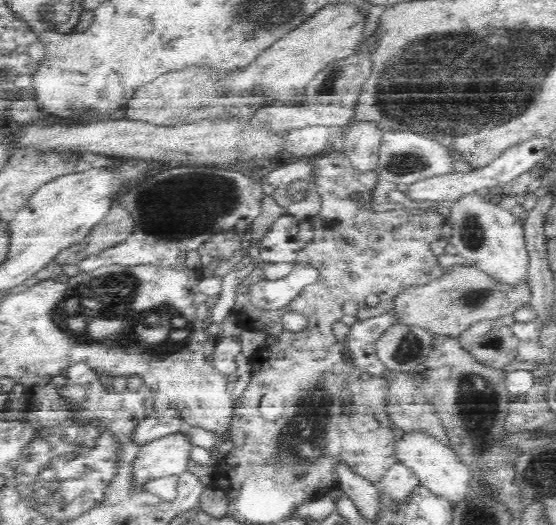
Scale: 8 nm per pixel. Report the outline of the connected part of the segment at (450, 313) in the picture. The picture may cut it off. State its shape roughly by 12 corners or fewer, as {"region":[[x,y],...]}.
{"region":[[454,266],[398,297],[399,321],[458,336],[532,299],[529,272]]}

